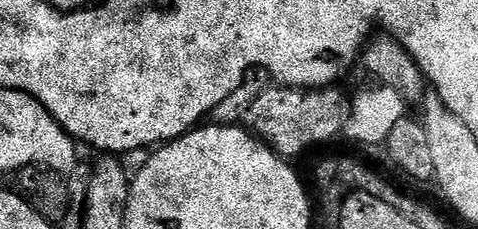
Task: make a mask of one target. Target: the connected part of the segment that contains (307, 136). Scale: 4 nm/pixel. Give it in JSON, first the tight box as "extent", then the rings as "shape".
{"extent":[215,75,348,157],"shape":[[[250,75],[224,103],[215,107],[215,125],[241,125],[262,138],[279,157],[298,157],[313,145],[322,145],[343,132],[348,112],[348,97],[338,87],[325,89],[290,89],[266,75]]]}

